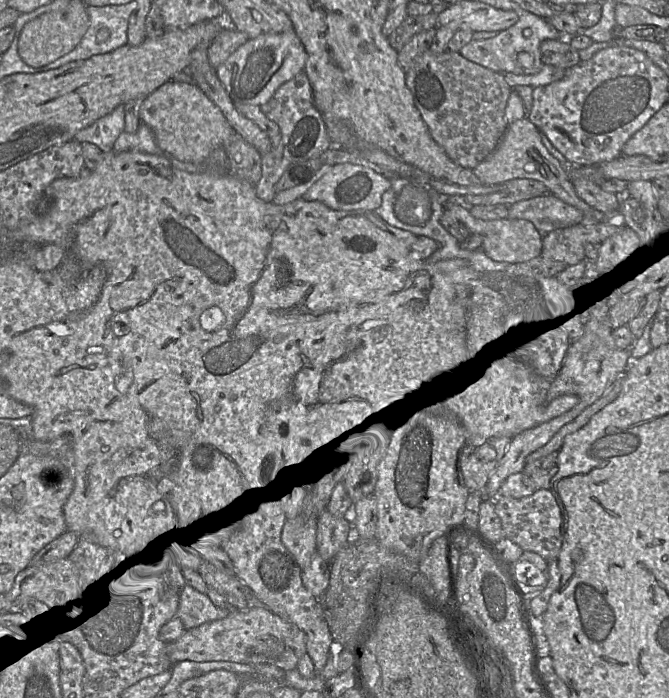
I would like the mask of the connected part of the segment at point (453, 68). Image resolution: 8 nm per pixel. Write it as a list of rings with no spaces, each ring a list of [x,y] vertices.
[[[430,50],[425,51],[415,58],[407,70],[406,85],[434,141],[452,161],[464,168],[473,170],[485,160],[495,150],[509,125],[505,110],[511,87],[505,81],[503,73],[469,61],[460,52],[447,50],[437,54]]]

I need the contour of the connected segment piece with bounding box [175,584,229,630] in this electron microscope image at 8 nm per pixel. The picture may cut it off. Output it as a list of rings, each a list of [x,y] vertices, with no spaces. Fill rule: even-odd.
[[[188,584],[183,585],[175,617],[182,621],[185,630],[225,618],[228,614],[226,609],[215,606],[205,593],[197,591]]]

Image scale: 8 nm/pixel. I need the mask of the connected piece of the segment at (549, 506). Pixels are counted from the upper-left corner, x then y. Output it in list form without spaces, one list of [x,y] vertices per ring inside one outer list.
[[[550,489],[536,490],[532,495],[515,499],[502,495],[486,496],[494,500],[495,512],[499,516],[504,537],[510,539],[523,551],[535,552],[547,562],[557,559],[562,545],[561,509]]]

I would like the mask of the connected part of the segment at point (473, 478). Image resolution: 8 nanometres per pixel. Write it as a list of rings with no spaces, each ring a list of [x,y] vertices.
[[[492,437],[480,446],[466,444],[459,453],[459,466],[469,492],[482,492],[512,438]]]

